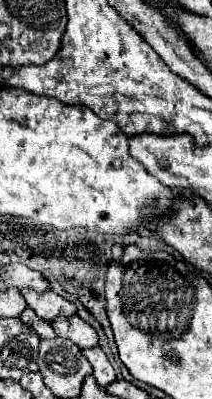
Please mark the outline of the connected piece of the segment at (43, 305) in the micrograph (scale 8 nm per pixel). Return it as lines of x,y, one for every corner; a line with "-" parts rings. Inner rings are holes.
22,289
22,295
24,295
28,307
32,307
38,313
38,317
42,317
44,321
52,321
58,315
66,315
66,317
76,315
76,305
66,301
64,297
56,295
54,291
36,293
32,289

